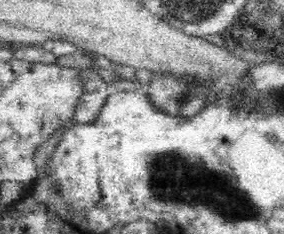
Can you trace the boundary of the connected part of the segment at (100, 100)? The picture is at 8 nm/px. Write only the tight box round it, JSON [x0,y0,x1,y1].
[74,69,115,125]

